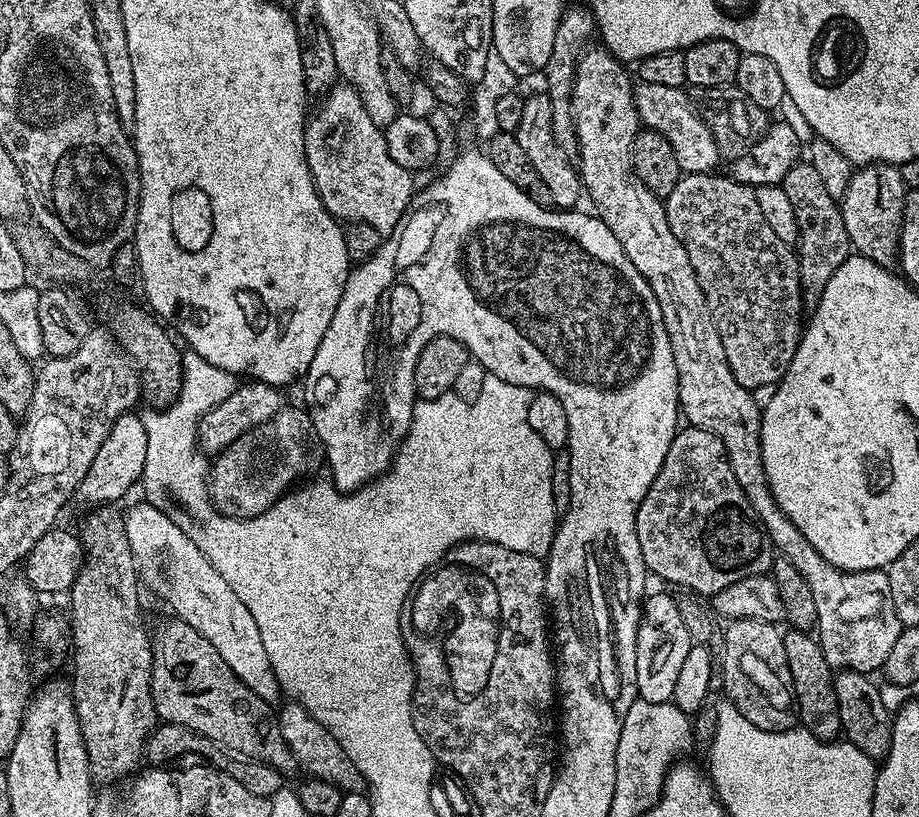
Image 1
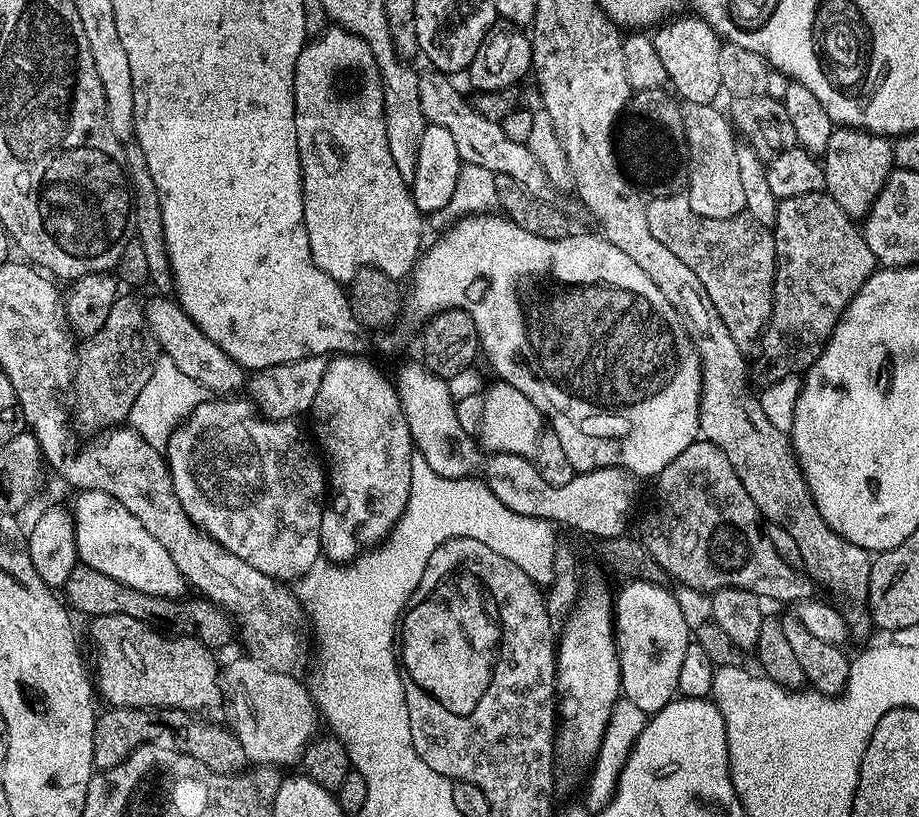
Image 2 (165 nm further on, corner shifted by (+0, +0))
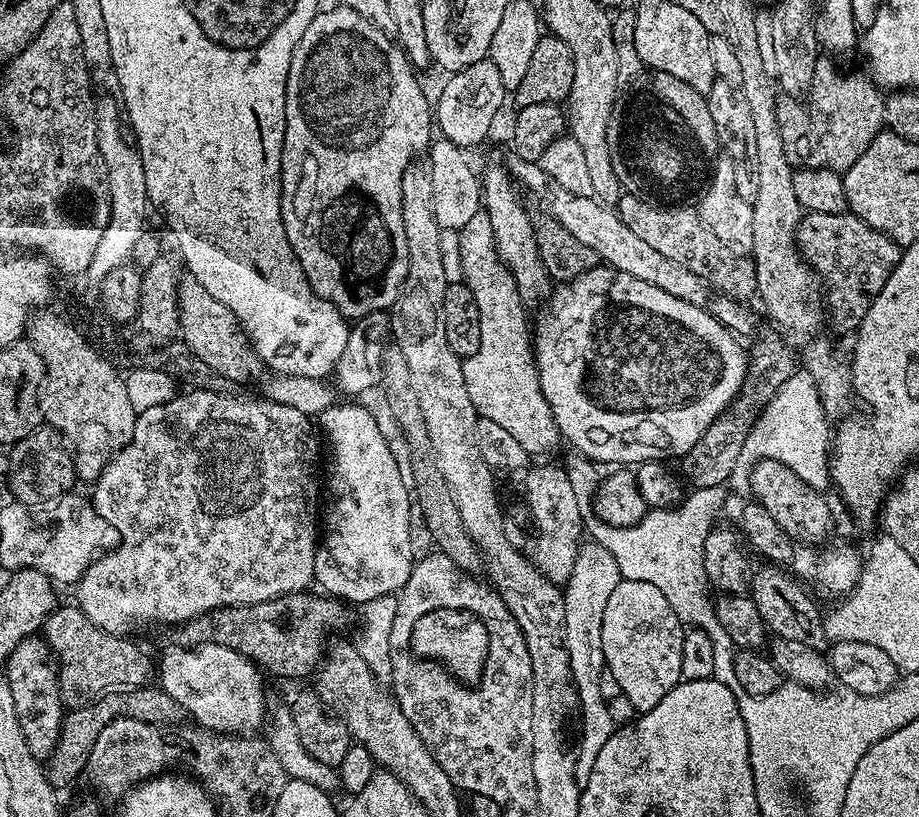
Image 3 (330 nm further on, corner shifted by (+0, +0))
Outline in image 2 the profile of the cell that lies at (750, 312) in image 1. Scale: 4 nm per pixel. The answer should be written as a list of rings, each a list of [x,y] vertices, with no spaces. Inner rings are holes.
[[[684,194],[656,196],[649,199],[647,205],[650,234],[698,274],[698,282],[706,286],[706,294],[710,294],[710,302],[714,302],[714,310],[718,310],[722,322],[726,322],[730,338],[734,338],[740,348],[751,349],[772,316],[776,251],[771,231],[747,214],[725,220],[702,218],[694,214]]]

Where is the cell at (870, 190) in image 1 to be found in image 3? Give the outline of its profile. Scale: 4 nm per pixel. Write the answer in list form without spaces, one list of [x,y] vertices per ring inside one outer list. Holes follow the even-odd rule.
[[[824,58],[817,59],[814,66],[810,89],[812,126],[821,142],[823,163],[841,174],[850,170],[850,166],[854,166],[854,162],[866,154],[866,148],[870,142],[874,142],[878,133],[885,131],[885,93],[875,80],[864,76],[856,72],[839,72]]]

